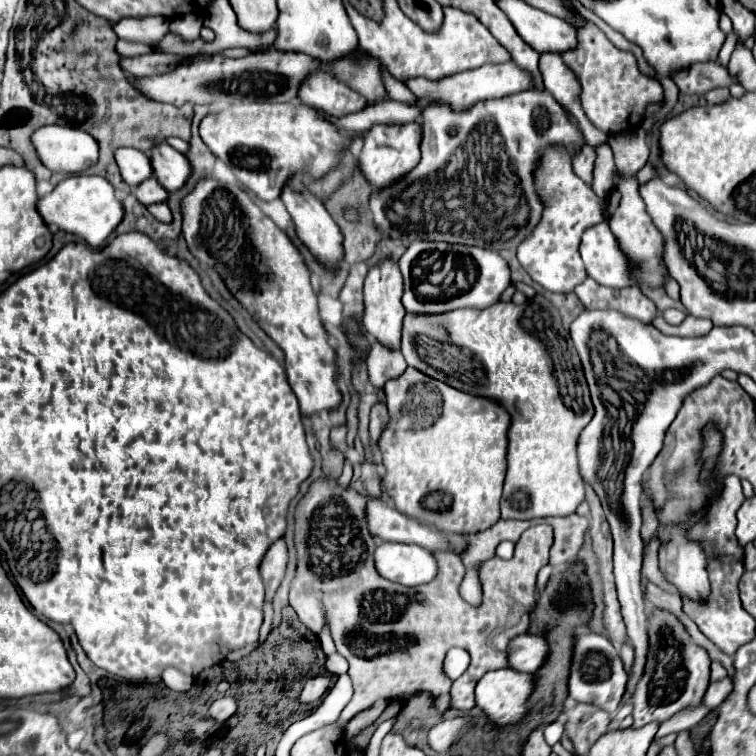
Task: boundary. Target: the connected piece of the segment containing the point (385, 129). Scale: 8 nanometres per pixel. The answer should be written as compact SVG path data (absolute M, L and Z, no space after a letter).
M410 122L410 124L376 124L370 128L364 136L364 148L360 152L360 168L364 176L372 182L372 188L386 188L406 172L414 168L414 164L420 162L420 124Z

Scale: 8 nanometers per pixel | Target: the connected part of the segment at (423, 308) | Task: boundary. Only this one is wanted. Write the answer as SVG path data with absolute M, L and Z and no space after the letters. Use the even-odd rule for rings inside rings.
M418 240L408 246L408 250L398 260L398 266L404 281L402 304L406 306L406 312L412 314L440 314L456 308L486 308L498 302L502 292L510 286L510 268L506 260L496 250L490 248ZM424 274L446 274L446 280L440 284L438 298L432 298L432 294L424 296L426 292L432 290L432 288L426 290ZM462 274L466 276L466 282ZM414 278L422 278L422 280L414 280Z

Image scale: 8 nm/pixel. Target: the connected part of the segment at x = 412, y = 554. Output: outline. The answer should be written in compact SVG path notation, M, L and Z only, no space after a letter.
M380 542L374 550L374 566L382 578L402 586L426 584L438 572L436 560L426 548L400 542Z

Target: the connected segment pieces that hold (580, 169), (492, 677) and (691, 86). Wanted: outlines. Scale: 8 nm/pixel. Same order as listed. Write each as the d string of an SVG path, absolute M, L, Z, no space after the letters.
M582 146L578 156L574 156L572 160L572 168L574 172L590 186L592 184L592 170L594 170L594 162L596 162L596 150L592 146Z
M512 668L492 670L492 672L486 672L482 680L476 684L476 706L482 708L482 712L492 722L494 728L504 730L504 728L520 724L528 716L530 712L528 700L532 692L534 692L534 674L518 672Z
M698 62L678 72L672 72L670 78L684 94L706 94L712 88L730 86L736 82L718 62Z

